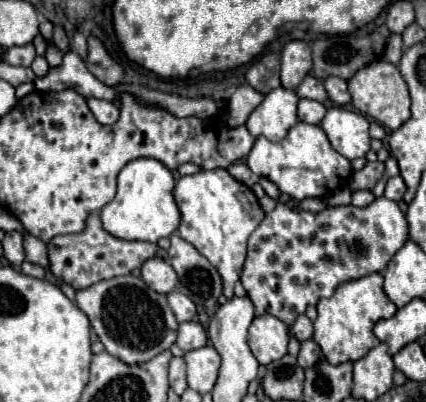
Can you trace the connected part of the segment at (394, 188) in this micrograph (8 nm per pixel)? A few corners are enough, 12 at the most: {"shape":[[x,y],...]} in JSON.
{"shape":[[402,176],[388,180],[384,196],[400,202],[406,184]]}

